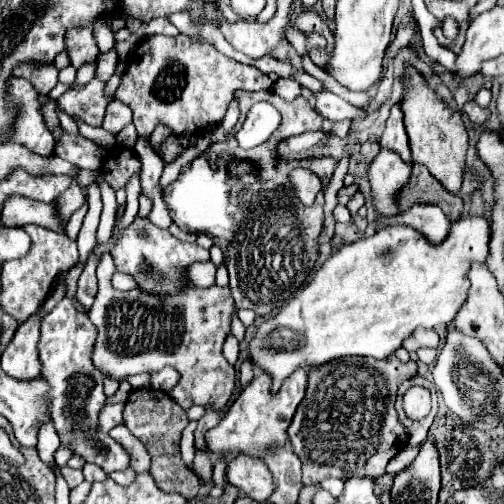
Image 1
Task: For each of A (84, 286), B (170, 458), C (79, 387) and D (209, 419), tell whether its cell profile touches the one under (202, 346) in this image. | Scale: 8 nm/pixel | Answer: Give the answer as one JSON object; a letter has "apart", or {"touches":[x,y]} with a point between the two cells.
{"A":{"touches":[97,285]},"B":{"touches":[176,403]},"C":{"touches":[93,346]},"D":{"touches":[214,407]}}

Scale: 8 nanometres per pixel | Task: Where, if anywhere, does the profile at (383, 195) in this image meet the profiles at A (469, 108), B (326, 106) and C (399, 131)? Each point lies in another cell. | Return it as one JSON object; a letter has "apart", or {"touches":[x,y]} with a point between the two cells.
{"A":"apart","B":"apart","C":{"touches":[397,153]}}

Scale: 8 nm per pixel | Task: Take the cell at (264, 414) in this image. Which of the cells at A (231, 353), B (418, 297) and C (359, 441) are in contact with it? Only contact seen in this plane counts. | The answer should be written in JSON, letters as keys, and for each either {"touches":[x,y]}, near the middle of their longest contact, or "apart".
{"A":"apart","B":{"touches":[282,381]},"C":{"touches":[296,409]}}

